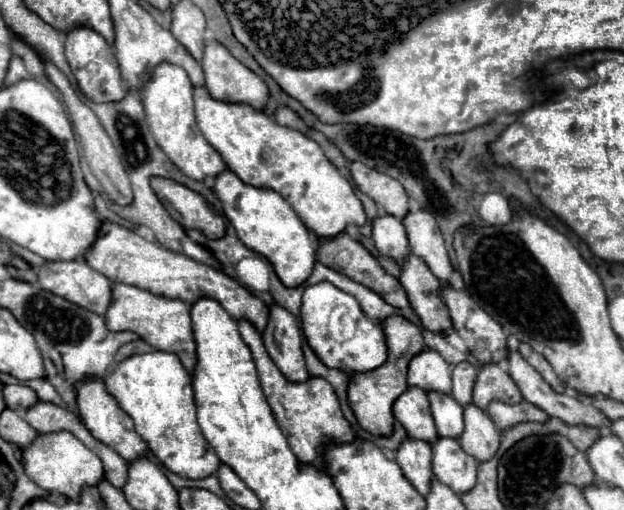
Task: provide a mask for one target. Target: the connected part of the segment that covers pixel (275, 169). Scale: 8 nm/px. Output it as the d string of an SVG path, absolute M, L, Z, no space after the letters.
M195 86L193 98L197 126L205 140L221 154L227 168L245 184L279 192L315 236L335 236L343 232L347 224L365 224L363 206L351 184L327 162L317 142L311 142L311 138L299 130L279 126L263 110L255 110L249 104L215 100L205 86Z

